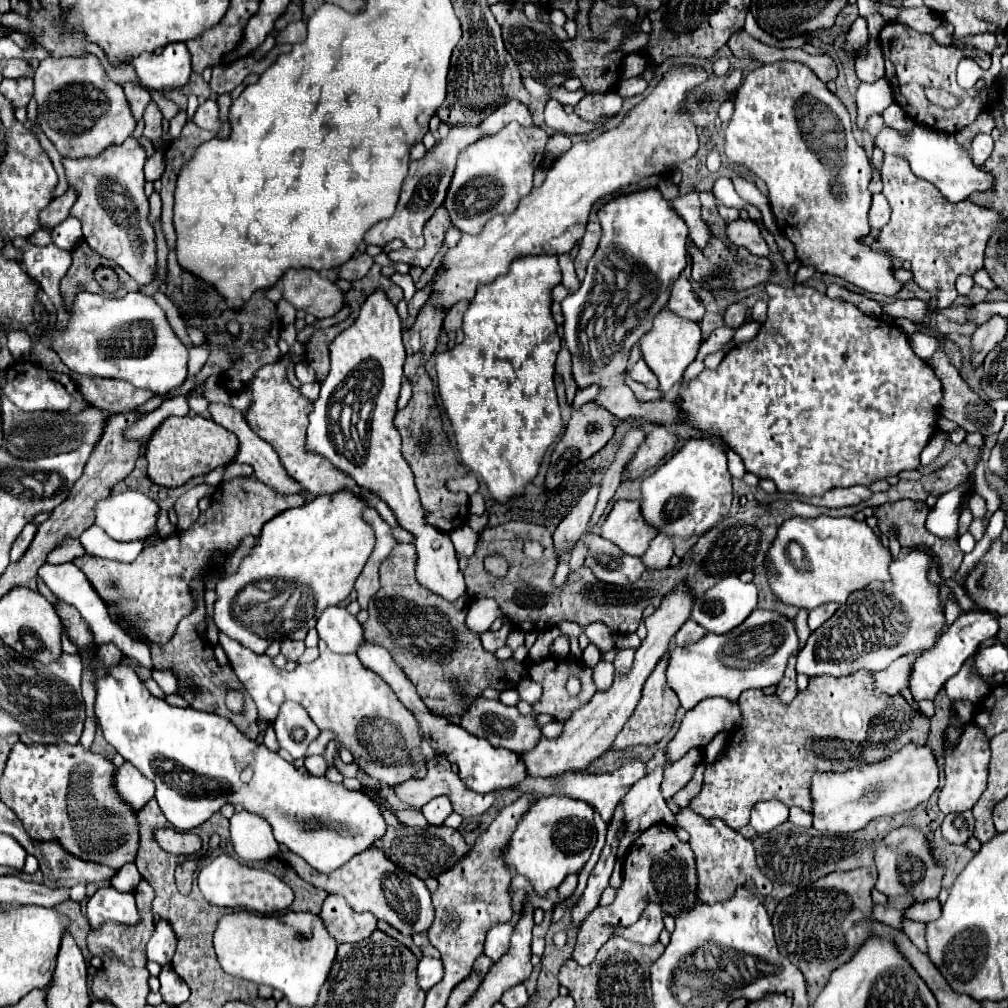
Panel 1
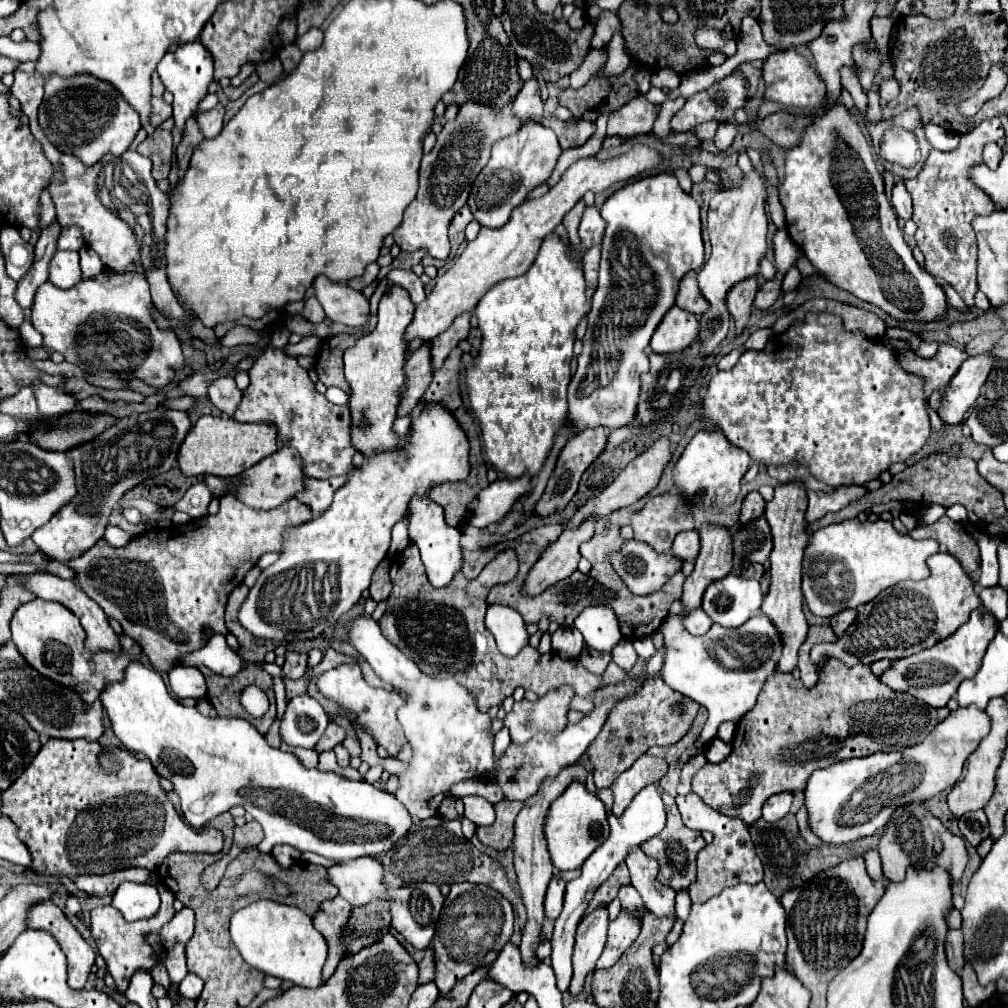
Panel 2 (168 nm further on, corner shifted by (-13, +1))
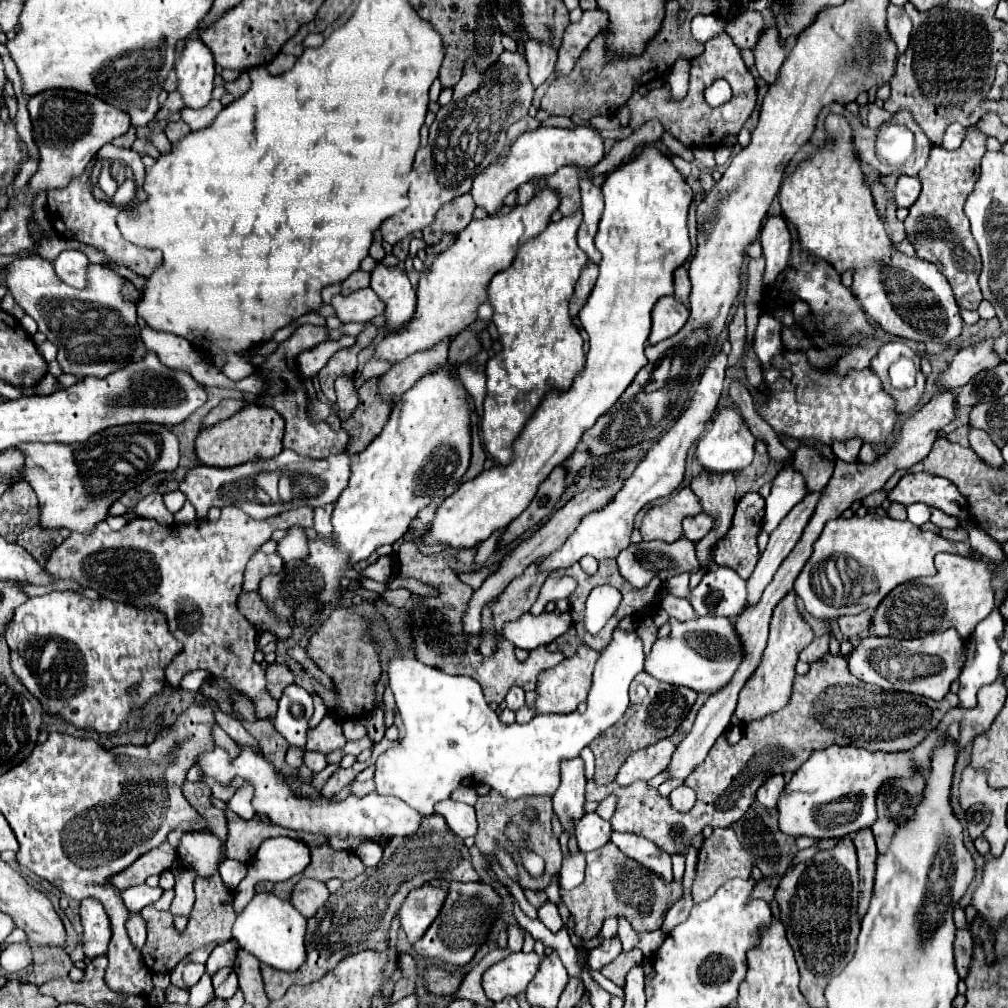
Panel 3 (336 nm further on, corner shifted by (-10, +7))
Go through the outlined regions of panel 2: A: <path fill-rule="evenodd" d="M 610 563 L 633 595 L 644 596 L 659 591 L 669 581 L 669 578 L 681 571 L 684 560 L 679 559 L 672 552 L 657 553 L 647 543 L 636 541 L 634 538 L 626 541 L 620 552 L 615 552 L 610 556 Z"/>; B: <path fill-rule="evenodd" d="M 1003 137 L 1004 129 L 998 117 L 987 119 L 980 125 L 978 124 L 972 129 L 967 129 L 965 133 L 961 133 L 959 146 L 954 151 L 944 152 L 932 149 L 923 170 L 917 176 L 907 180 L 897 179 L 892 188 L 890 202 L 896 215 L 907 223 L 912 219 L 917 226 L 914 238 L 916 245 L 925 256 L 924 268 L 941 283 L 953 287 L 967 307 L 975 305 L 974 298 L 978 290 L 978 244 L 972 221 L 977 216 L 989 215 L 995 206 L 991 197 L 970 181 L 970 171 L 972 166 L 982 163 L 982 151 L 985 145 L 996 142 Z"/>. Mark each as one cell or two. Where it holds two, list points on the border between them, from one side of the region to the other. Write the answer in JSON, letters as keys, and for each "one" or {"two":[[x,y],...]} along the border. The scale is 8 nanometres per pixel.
{"A":"one","B":{"two":[[904,180],[903,184],[911,197],[912,218]]}}

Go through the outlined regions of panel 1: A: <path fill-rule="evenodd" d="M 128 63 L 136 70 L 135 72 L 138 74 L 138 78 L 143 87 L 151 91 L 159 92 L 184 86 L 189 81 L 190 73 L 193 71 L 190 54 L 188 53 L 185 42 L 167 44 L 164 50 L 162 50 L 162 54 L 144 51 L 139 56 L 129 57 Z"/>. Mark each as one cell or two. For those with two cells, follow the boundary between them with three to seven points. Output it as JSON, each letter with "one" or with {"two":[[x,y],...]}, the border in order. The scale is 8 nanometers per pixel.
{"A":"one"}

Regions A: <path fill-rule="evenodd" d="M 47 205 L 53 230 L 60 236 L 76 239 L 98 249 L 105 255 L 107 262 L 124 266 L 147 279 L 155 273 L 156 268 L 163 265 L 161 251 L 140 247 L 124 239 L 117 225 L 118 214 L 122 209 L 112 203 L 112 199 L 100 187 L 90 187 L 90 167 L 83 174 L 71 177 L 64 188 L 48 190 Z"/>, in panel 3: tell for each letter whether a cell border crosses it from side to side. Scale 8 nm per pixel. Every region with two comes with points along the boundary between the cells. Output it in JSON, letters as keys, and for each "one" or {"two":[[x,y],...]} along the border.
{"A":"one"}

